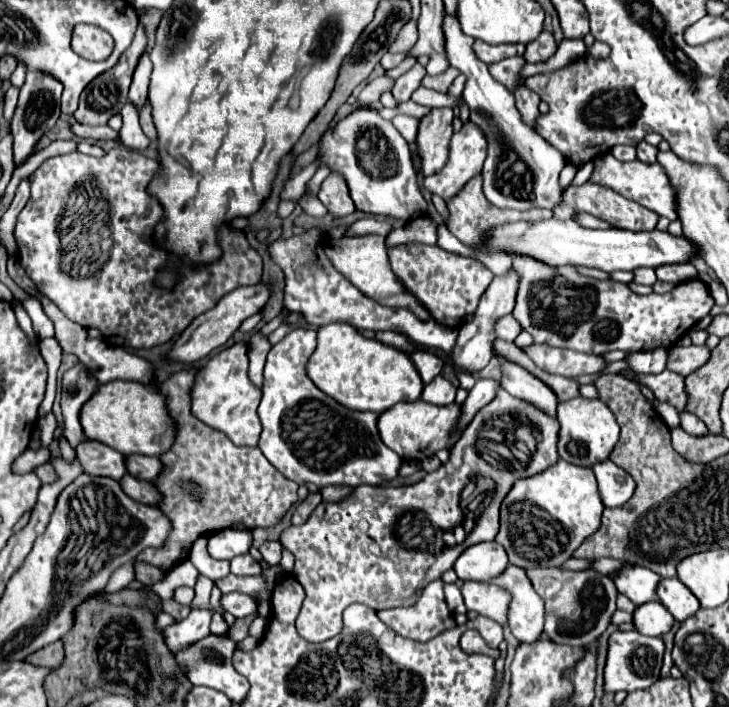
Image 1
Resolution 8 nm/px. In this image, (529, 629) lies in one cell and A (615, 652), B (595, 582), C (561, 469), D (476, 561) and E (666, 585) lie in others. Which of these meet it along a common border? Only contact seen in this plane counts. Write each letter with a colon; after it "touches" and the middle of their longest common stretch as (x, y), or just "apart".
A: apart
B: touches (541, 599)
C: touches (518, 566)
D: touches (499, 574)
E: apart

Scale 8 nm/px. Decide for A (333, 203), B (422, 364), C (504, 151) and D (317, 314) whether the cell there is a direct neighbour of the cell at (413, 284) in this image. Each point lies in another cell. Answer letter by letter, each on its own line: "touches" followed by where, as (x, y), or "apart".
A: apart
B: apart
C: apart
D: touches (442, 324)

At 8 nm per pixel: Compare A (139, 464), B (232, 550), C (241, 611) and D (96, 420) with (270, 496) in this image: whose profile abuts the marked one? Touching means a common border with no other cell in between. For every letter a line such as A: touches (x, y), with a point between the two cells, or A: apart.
A: touches (162, 469)
B: touches (219, 530)
C: apart
D: touches (170, 418)

